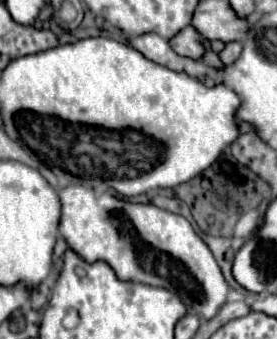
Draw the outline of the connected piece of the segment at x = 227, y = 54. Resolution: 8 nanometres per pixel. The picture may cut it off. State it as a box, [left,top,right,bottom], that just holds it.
[219,41,241,65]

